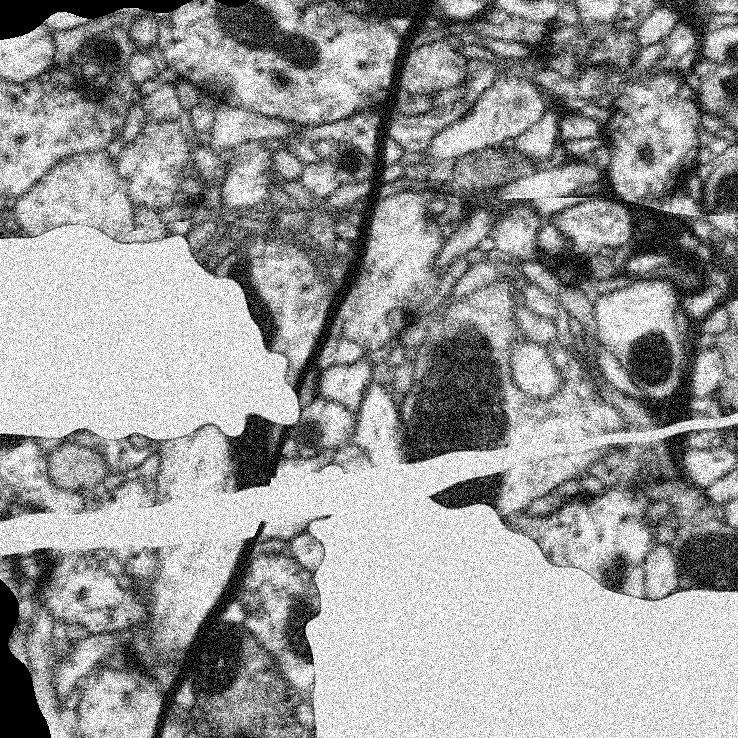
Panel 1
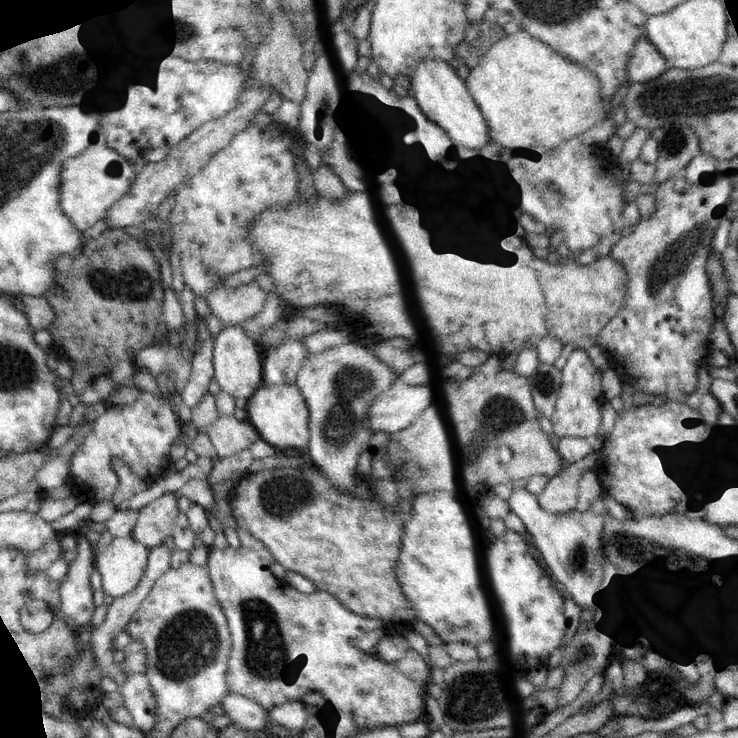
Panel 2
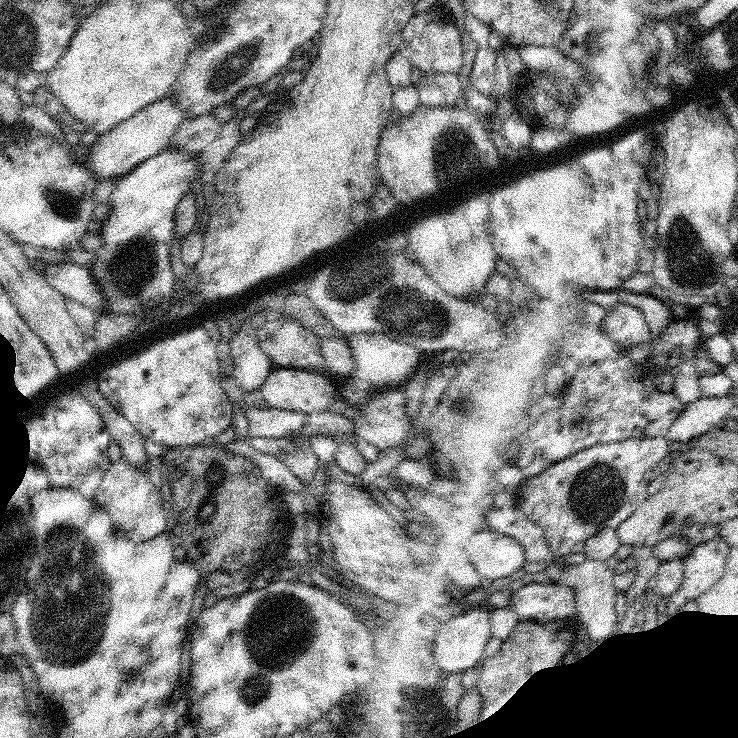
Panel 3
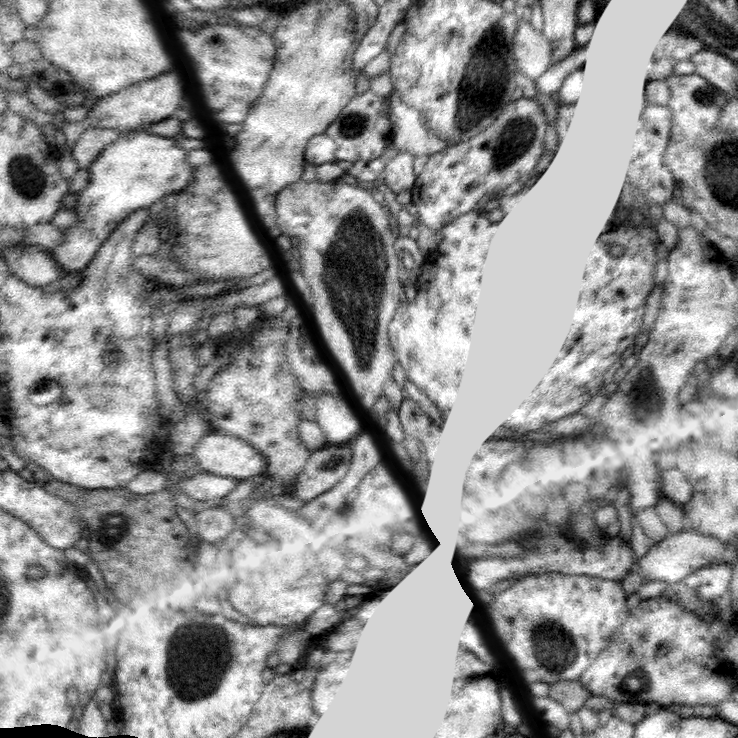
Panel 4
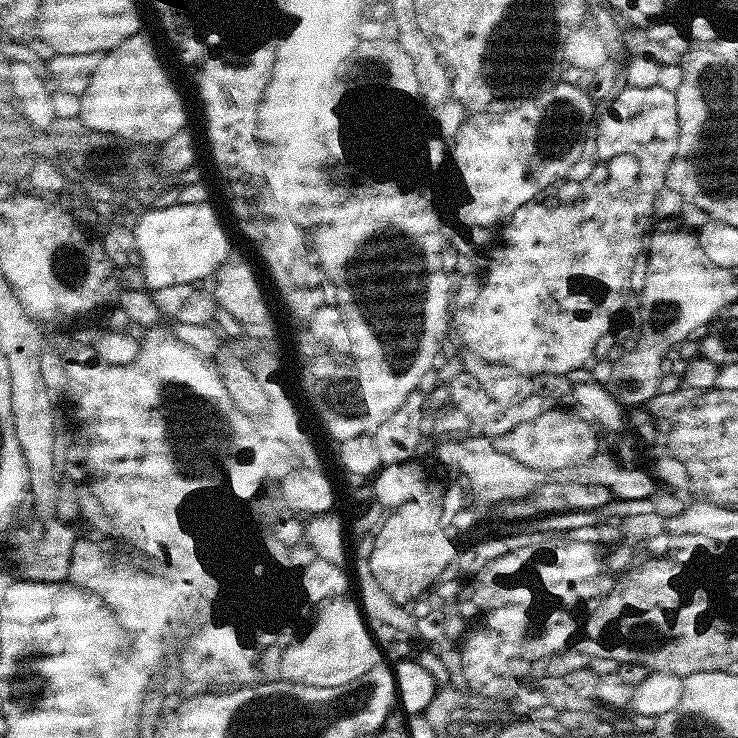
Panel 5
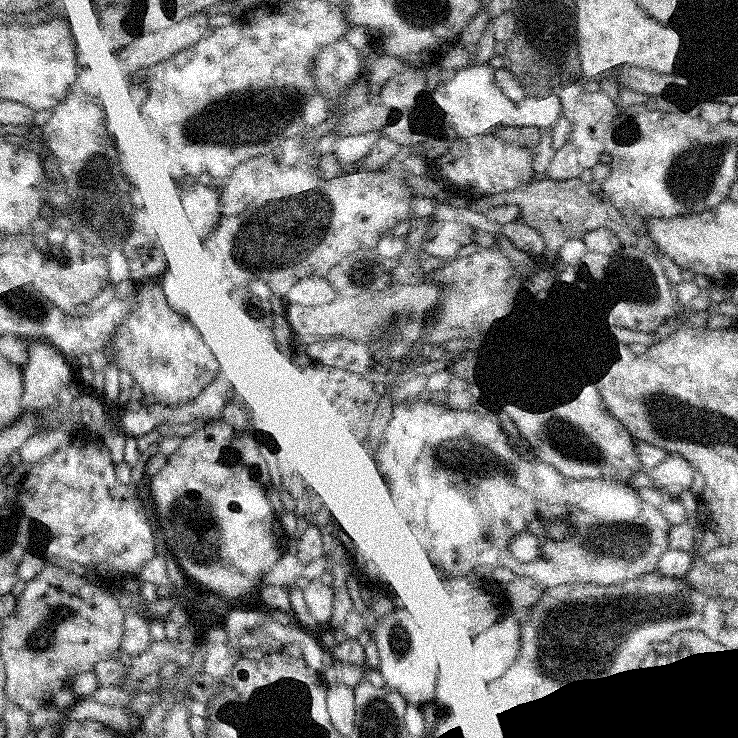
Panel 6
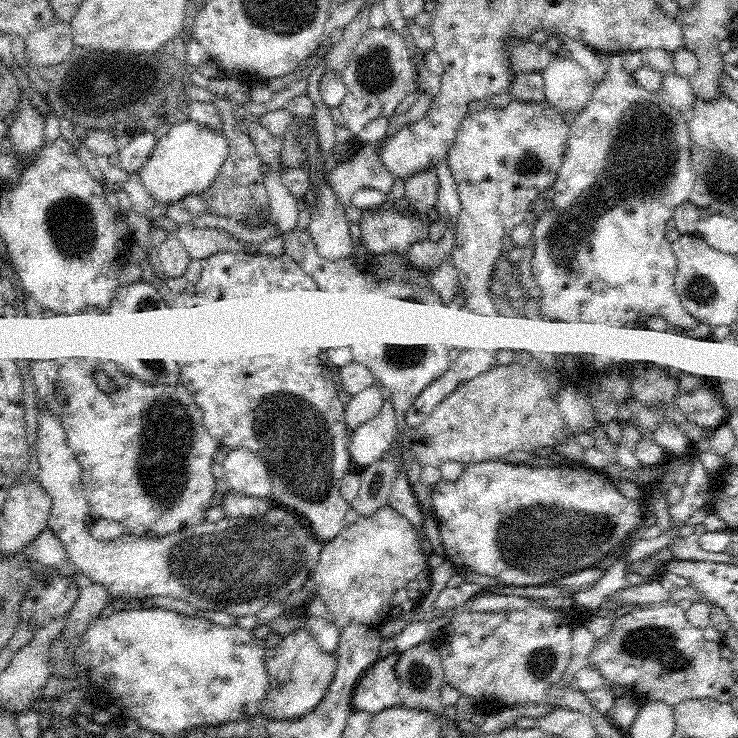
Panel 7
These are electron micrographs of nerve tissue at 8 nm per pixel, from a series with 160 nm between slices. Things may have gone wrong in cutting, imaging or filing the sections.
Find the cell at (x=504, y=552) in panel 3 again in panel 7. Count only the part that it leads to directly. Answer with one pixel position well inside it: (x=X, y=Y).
(x=377, y=690)

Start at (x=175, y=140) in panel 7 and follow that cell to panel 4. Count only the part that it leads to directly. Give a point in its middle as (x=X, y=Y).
(x=141, y=168)

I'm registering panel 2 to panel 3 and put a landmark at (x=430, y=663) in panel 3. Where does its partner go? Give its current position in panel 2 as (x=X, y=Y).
(x=1, y=519)

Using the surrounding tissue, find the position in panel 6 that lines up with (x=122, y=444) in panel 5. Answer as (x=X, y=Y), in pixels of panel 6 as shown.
(x=241, y=54)

